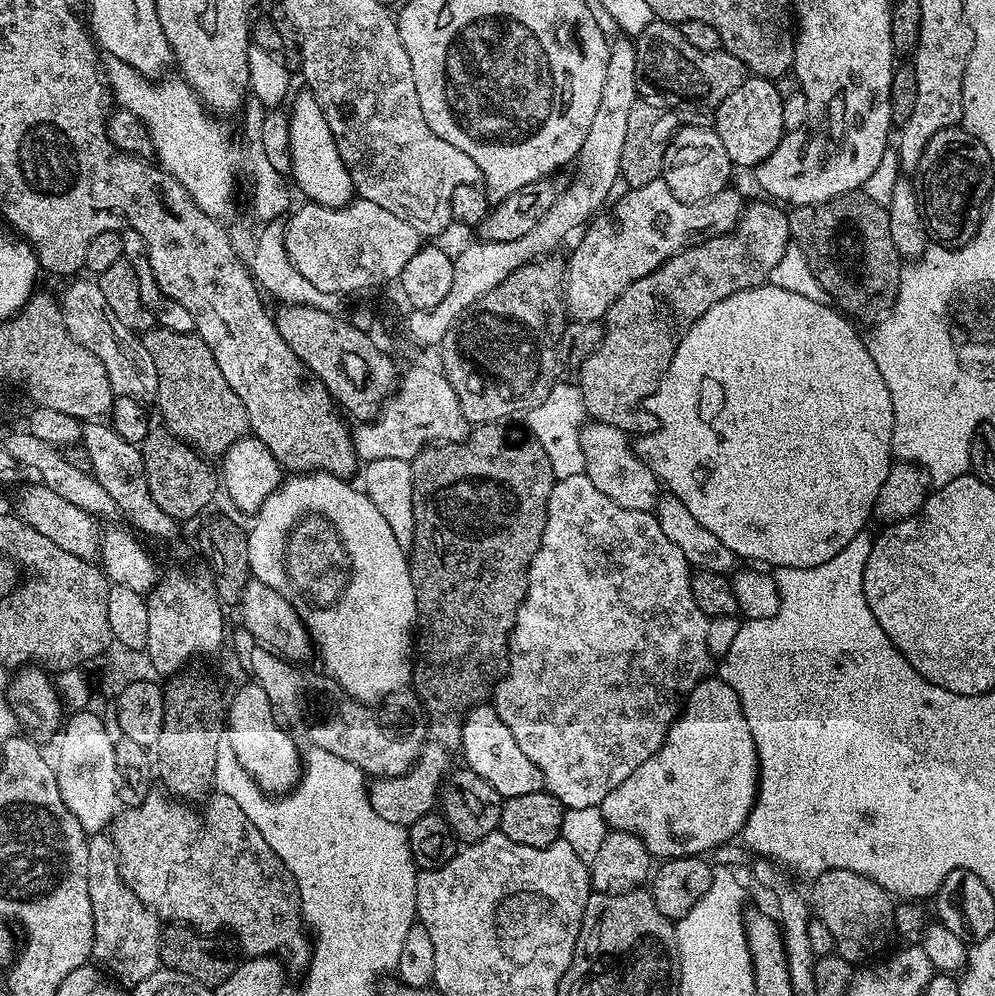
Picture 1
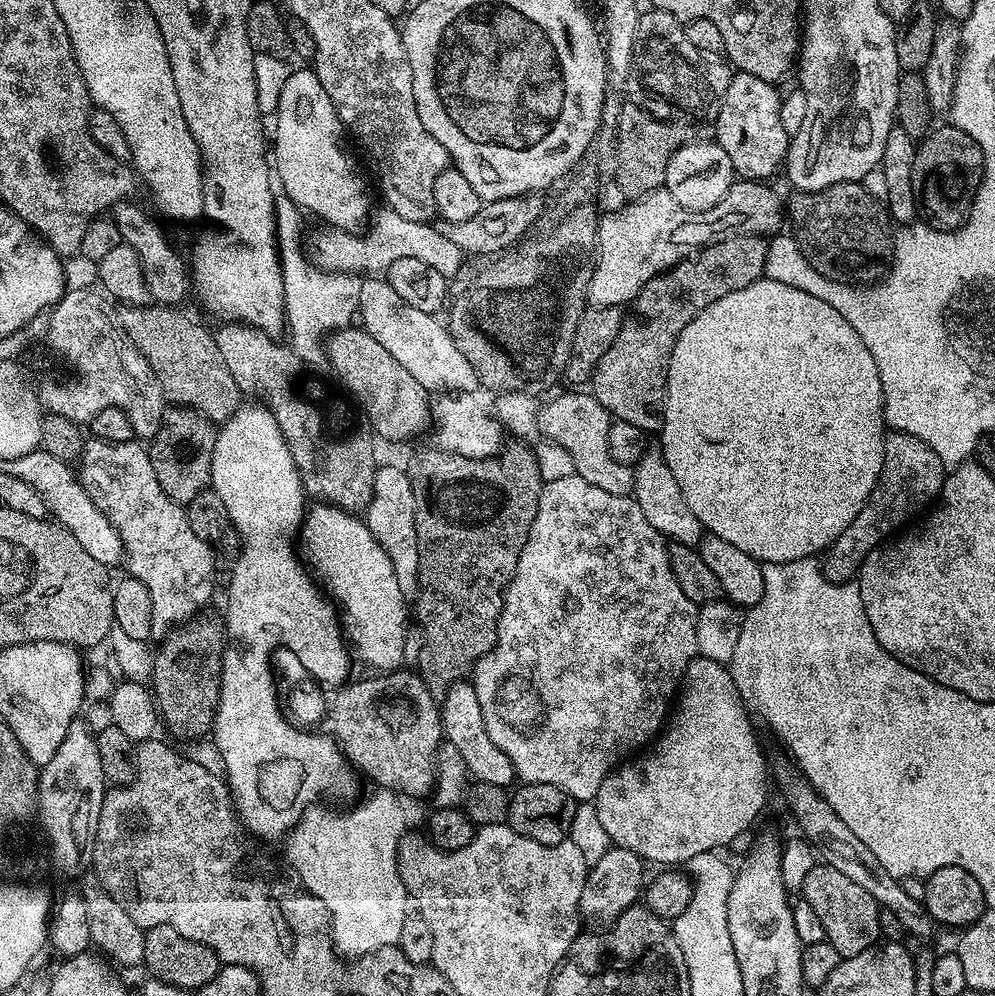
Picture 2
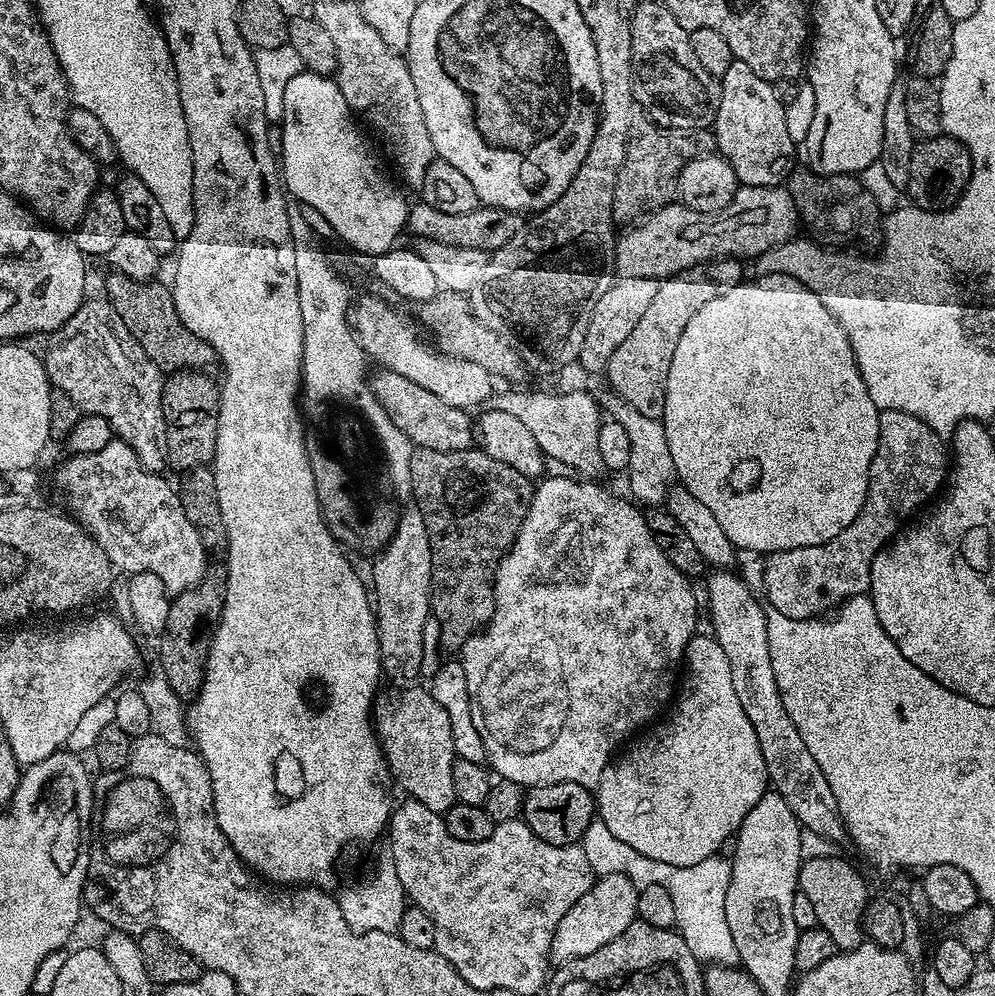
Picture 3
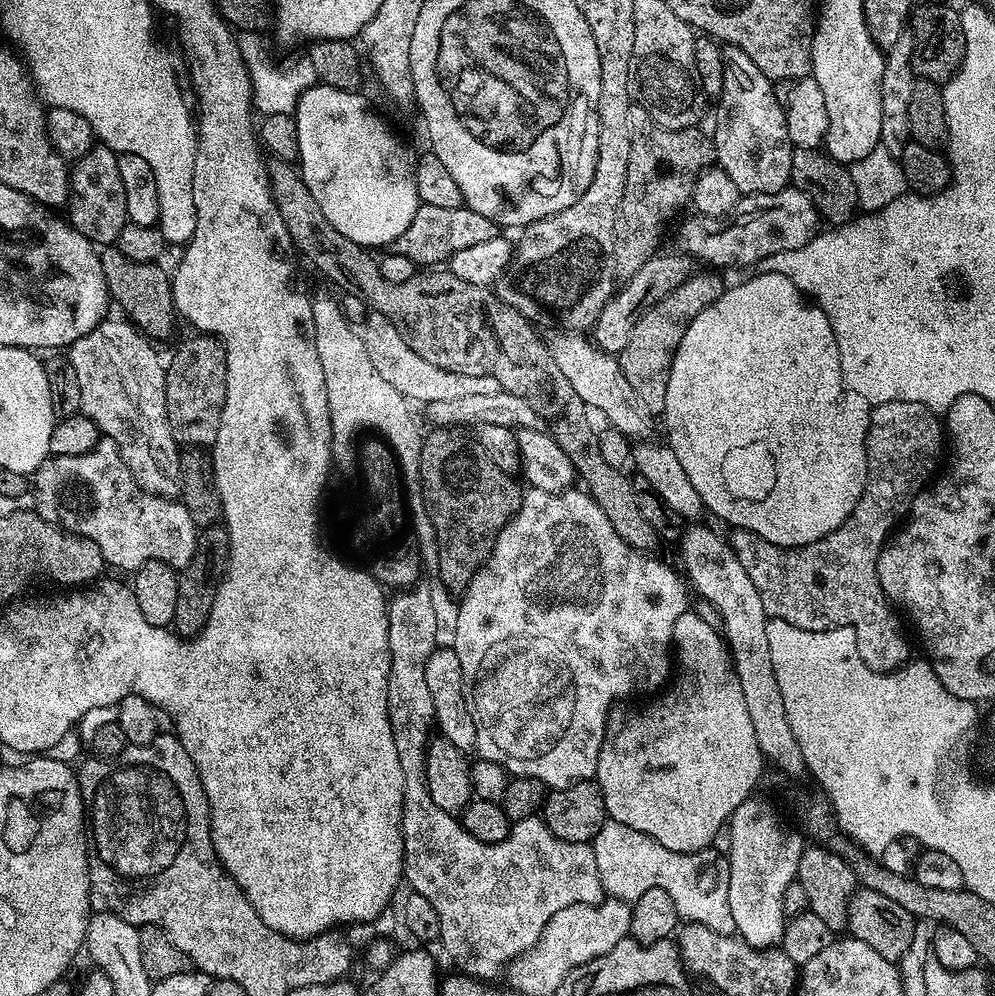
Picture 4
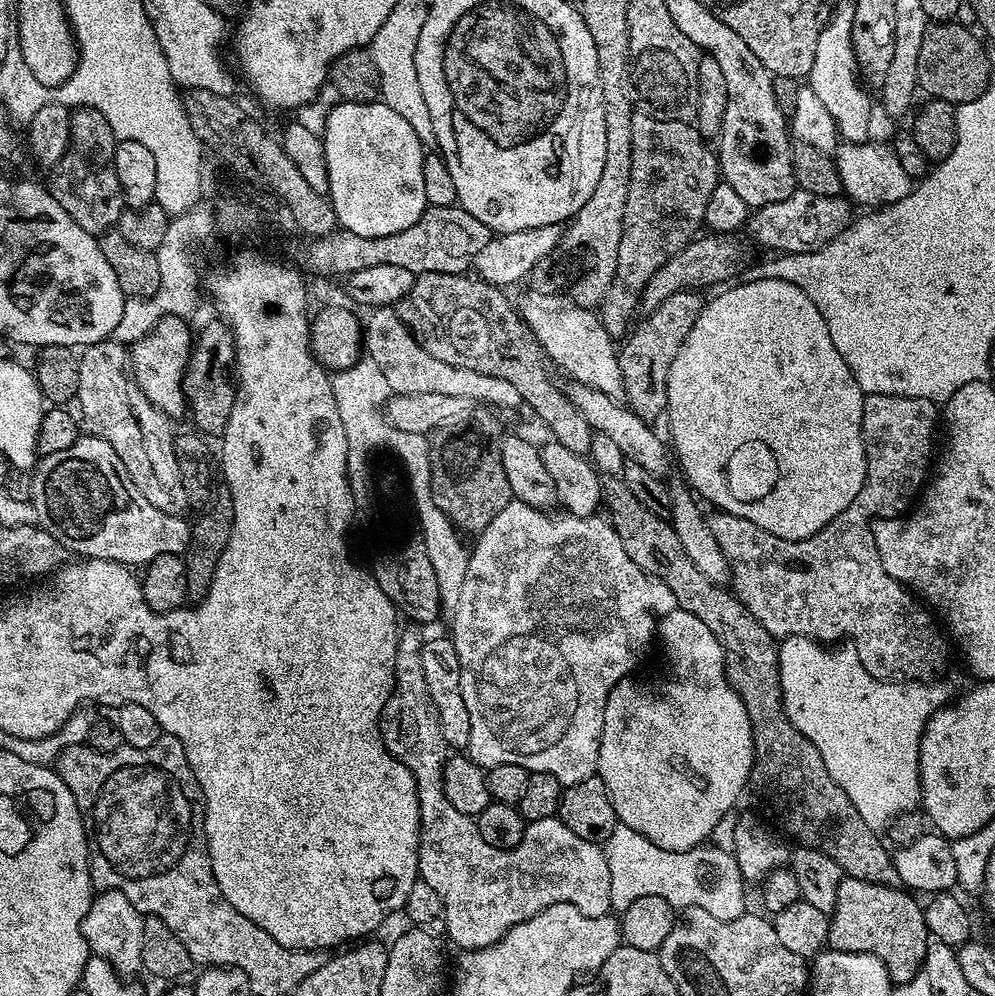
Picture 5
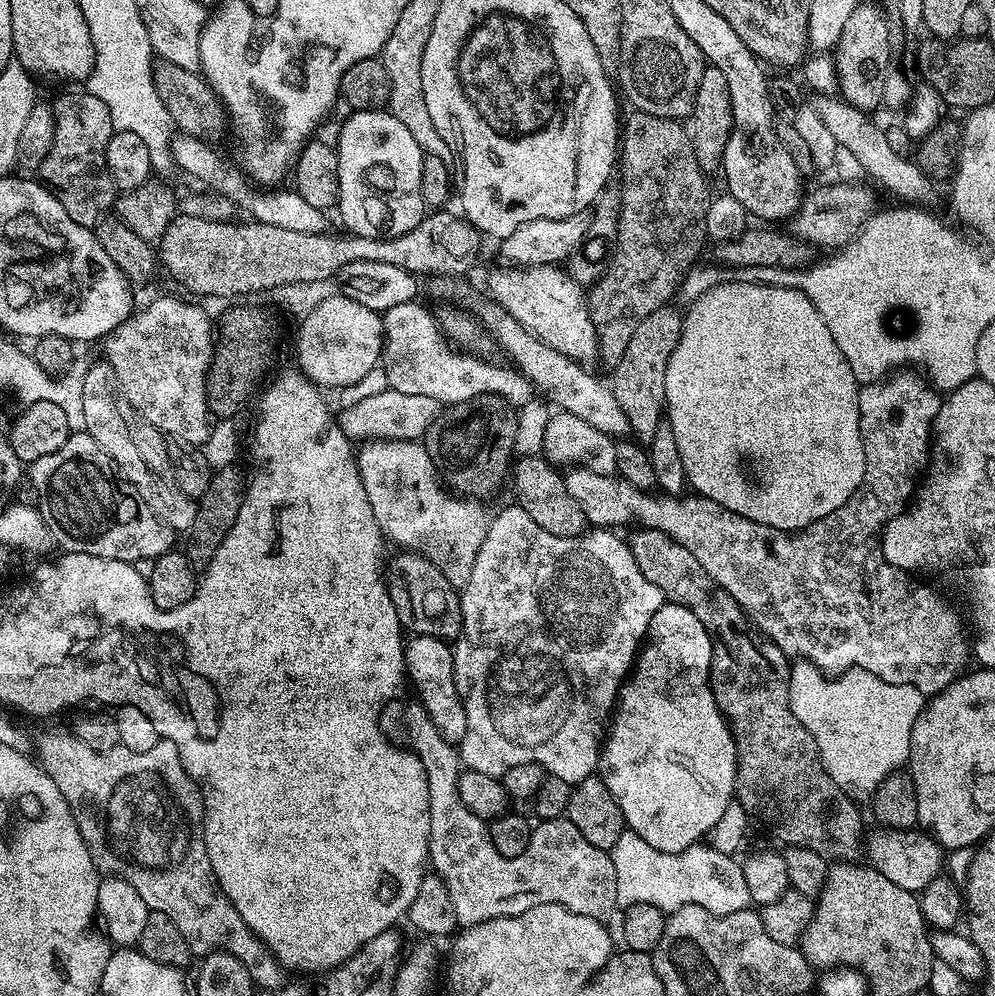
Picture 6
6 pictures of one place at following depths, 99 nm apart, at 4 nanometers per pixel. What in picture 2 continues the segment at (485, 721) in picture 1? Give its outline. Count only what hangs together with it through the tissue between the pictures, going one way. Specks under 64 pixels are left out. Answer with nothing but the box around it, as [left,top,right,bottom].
[440,679,517,789]

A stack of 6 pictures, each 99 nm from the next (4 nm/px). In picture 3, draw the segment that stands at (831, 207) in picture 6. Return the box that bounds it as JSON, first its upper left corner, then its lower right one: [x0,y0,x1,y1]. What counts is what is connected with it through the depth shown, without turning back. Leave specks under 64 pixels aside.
[615,186,798,282]

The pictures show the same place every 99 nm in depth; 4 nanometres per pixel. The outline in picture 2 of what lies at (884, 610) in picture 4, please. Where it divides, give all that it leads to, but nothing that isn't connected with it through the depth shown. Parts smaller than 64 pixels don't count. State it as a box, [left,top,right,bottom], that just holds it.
[826,431,945,581]

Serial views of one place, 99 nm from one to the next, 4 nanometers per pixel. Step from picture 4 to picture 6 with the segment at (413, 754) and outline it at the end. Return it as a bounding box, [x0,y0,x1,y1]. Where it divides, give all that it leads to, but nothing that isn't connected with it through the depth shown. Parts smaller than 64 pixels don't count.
[380,699,617,925]

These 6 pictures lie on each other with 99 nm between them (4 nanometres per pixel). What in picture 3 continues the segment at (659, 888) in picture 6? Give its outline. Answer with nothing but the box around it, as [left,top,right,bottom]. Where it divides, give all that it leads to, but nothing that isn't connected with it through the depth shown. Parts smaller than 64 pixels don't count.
[582,818,737,966]

